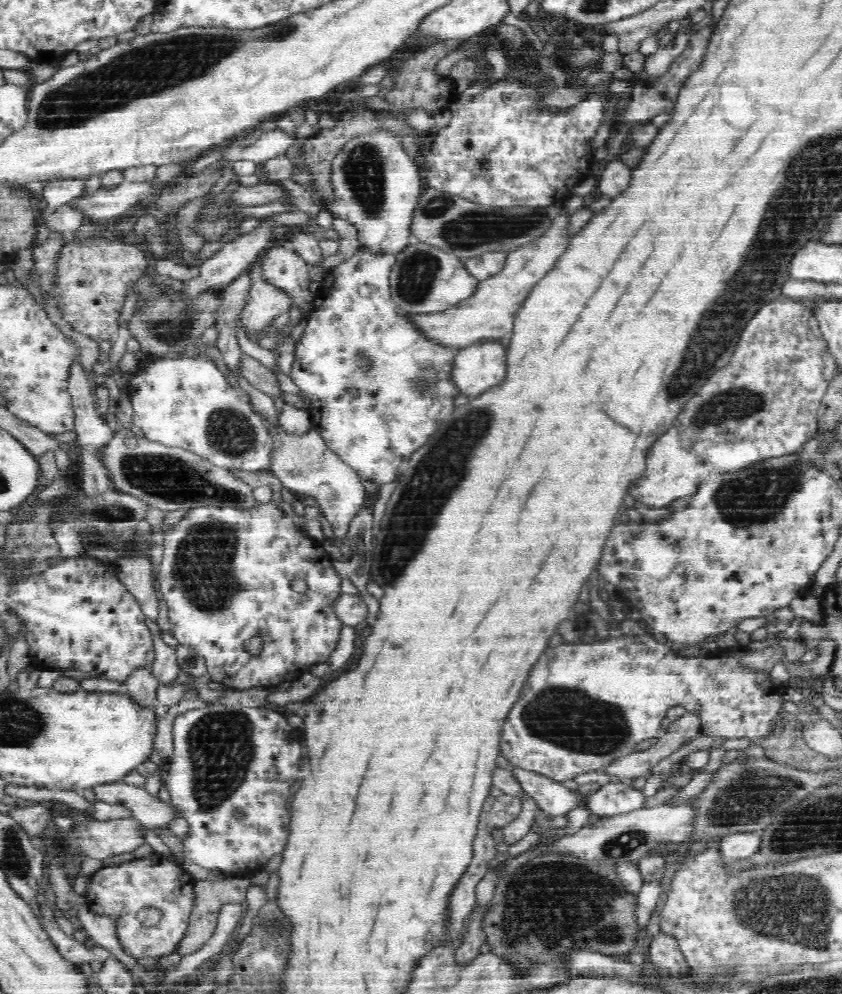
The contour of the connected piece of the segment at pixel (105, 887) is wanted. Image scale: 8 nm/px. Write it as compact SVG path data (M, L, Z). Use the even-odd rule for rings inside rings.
M153 851L147 857L135 857L134 860L118 866L103 866L92 874L90 880L88 890L84 894L86 904L98 914L115 914L118 917L117 936L126 954L136 960L142 960L142 958L161 958L176 952L182 938L186 935L190 915L196 904L197 880L192 877L190 867L178 864L178 858L172 852L168 854ZM144 906L154 906L163 910L162 918L156 925L144 925L136 917L136 912Z

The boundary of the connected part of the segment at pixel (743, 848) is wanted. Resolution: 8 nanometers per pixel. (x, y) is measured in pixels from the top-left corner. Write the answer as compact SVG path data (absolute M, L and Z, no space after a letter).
M740 830L726 834L719 839L719 846L728 864L736 863L738 860L751 857L760 850L762 842L762 831Z

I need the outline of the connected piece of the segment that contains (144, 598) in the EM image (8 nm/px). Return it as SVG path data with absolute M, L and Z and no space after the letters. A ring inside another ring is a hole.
M144 555L117 559L118 578L126 584L140 603L143 613L154 622L158 622L157 593L152 585L151 561Z

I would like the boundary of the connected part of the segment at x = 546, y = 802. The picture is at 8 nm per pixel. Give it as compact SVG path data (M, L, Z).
M515 767L513 771L525 794L536 801L546 818L566 814L576 806L574 793L564 787L561 781L527 768Z

